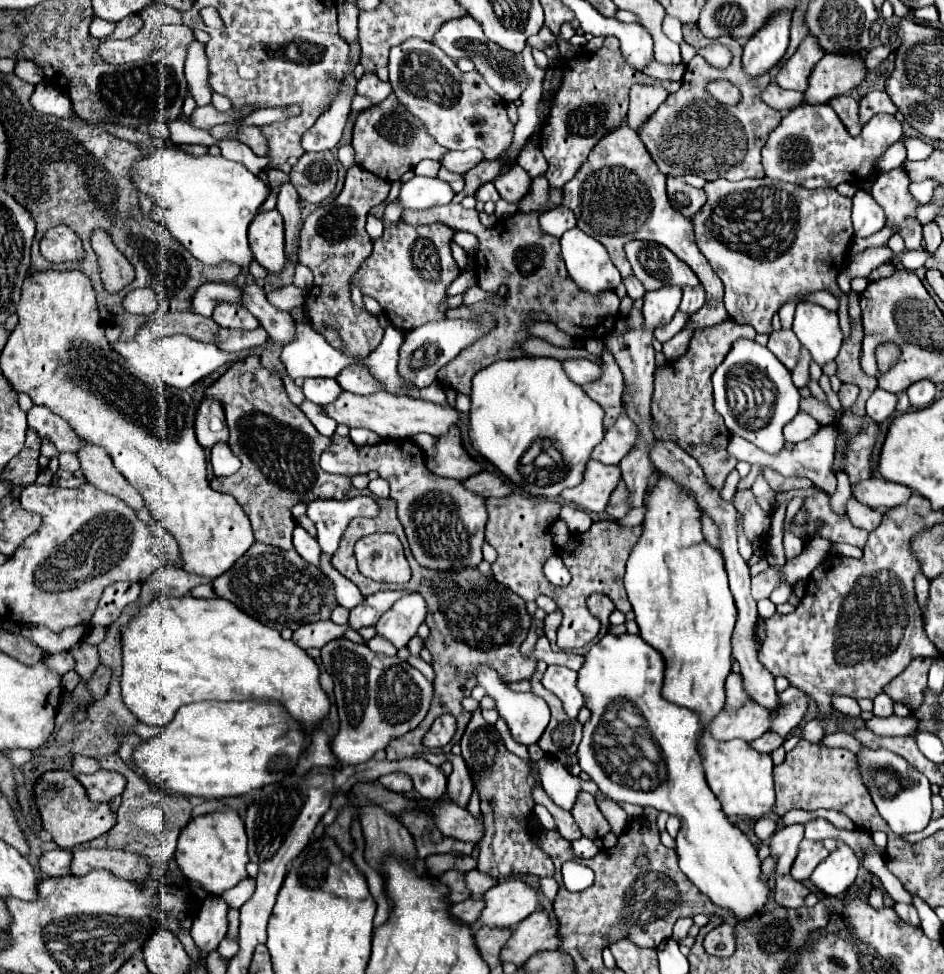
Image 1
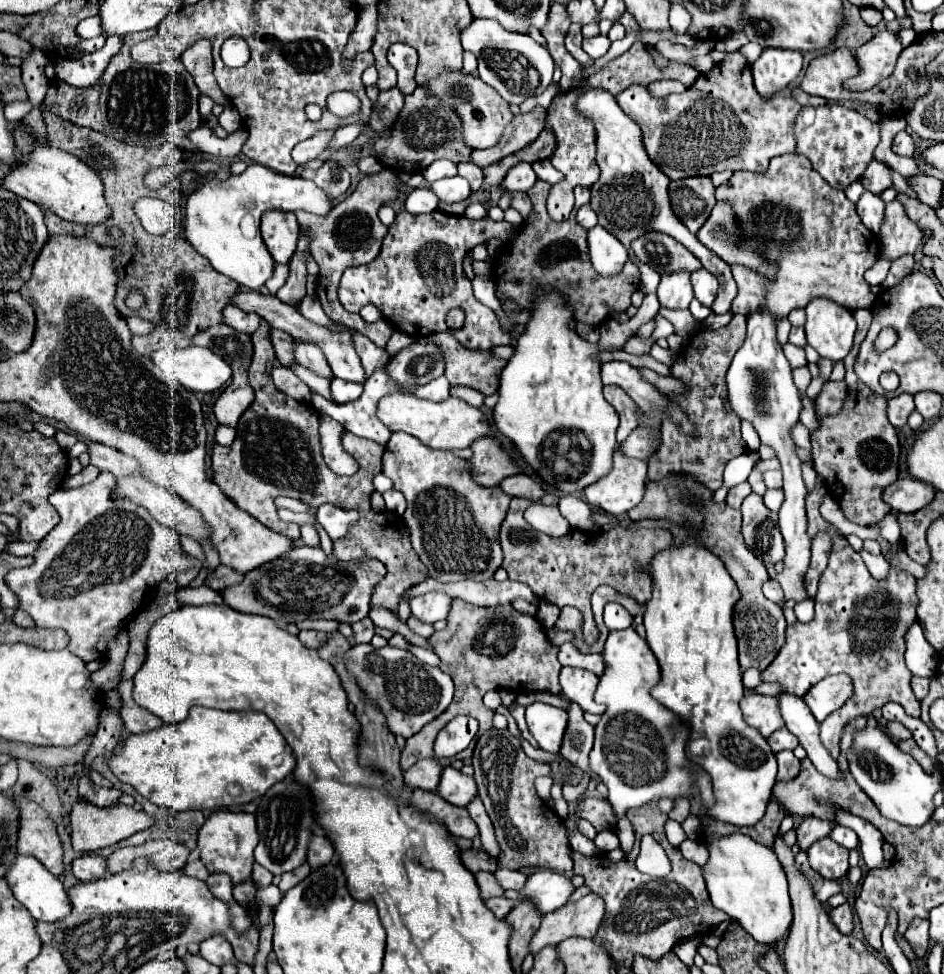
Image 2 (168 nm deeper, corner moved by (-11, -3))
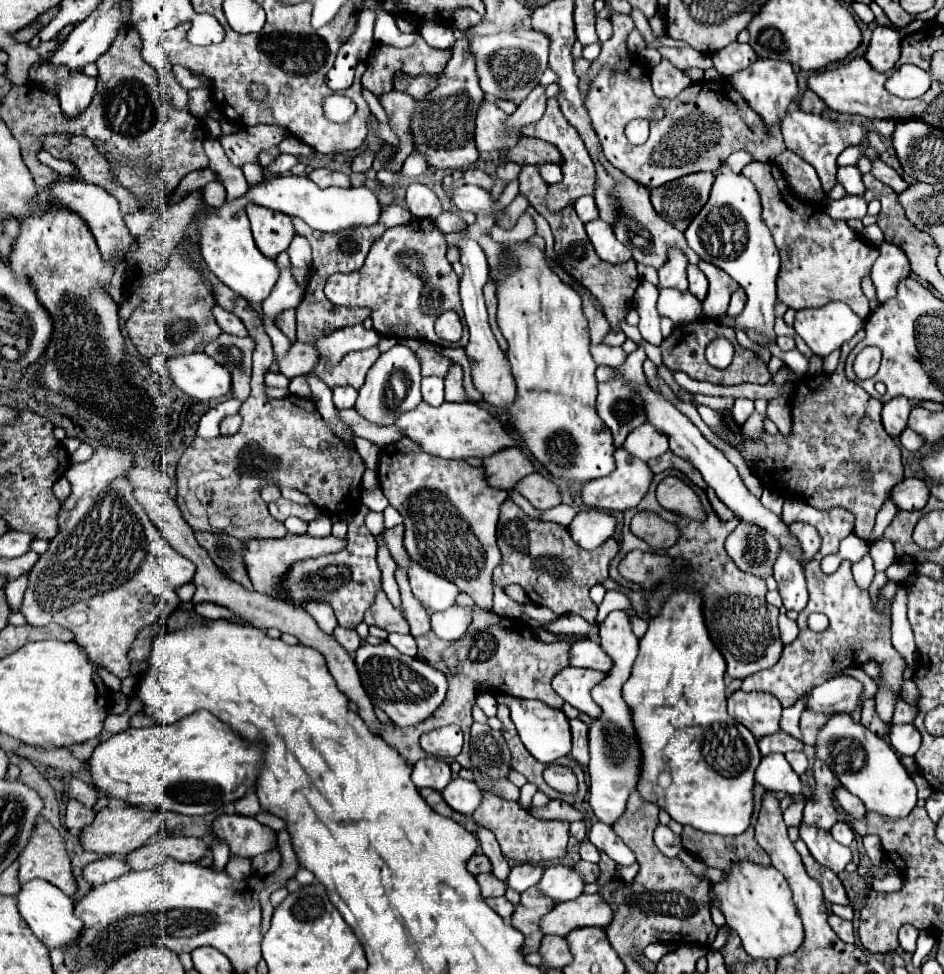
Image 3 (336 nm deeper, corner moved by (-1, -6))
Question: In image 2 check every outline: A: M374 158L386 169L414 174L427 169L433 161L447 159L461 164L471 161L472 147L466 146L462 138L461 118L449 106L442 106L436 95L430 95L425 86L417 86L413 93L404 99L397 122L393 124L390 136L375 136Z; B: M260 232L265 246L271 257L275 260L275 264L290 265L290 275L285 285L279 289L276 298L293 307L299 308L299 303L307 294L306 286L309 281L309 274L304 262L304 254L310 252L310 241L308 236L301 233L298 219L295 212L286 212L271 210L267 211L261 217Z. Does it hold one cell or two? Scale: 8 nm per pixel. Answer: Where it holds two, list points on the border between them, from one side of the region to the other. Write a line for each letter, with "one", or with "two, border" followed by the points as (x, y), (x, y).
A: one
B: two, border (301, 233), (298, 236), (295, 250), (288, 262)

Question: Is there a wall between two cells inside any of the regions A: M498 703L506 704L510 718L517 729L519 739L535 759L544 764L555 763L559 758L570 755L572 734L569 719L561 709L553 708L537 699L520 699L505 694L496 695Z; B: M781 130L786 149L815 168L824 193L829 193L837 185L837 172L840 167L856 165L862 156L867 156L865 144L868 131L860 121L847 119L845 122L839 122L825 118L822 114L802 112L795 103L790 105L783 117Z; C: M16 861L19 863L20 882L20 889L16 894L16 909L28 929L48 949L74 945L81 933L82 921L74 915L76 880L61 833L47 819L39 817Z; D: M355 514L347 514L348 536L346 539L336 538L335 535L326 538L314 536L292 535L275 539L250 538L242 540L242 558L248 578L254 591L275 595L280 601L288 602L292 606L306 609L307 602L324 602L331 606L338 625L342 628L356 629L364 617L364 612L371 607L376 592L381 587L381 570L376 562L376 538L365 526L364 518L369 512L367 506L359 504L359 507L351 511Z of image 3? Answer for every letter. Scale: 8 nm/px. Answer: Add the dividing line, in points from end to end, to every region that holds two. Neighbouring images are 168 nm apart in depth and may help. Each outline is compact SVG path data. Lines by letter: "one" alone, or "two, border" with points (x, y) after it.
A: one
B: two, border (864, 145), (847, 147), (836, 158), (839, 167)
C: two, border (20, 885), (31, 878), (39, 877), (52, 885), (56, 885), (72, 898)
D: two, border (346, 539), (346, 544), (336, 552), (295, 561), (279, 579), (274, 593)

